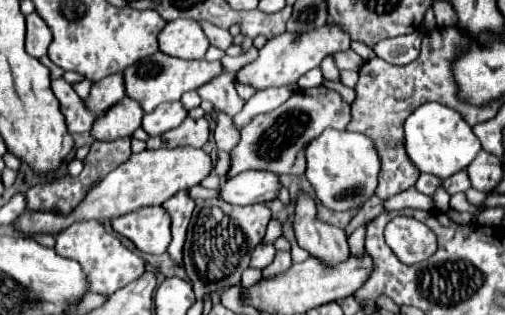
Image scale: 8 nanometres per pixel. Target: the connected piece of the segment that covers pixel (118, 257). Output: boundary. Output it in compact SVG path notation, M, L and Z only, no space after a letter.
M75 222L75 226L69 226L67 230L59 232L57 236L51 234L33 234L29 236L33 240L37 240L41 246L53 248L59 256L77 260L83 266L83 272L87 274L87 286L89 292L97 292L97 294L105 294L111 296L115 290L131 284L133 280L137 280L143 272L145 272L145 262L143 258L139 258L137 254L133 254L131 250L127 250L119 238L115 238L113 234L105 232L101 222Z

